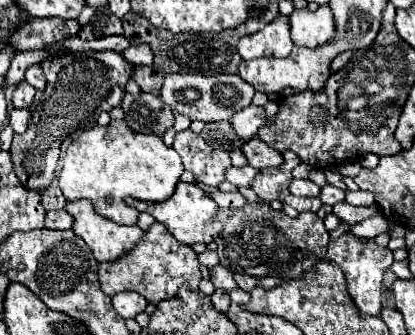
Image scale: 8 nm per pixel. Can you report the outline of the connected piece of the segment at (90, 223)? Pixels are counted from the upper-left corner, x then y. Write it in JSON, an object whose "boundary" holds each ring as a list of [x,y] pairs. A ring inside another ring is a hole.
{"boundary":[[[88,199],[68,203],[66,211],[74,217],[74,233],[86,241],[98,263],[118,261],[136,247],[140,237],[144,237],[138,225],[126,227],[98,215]]]}

